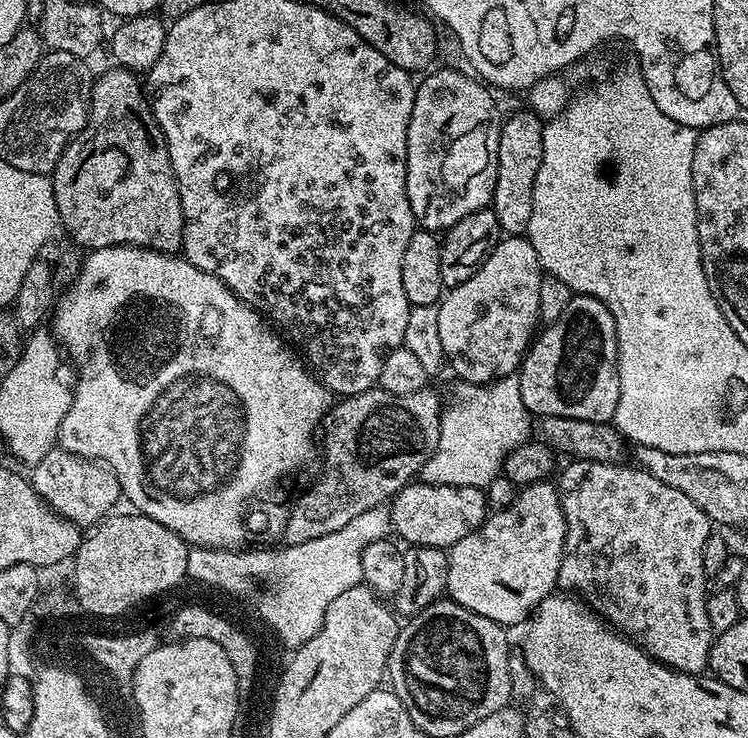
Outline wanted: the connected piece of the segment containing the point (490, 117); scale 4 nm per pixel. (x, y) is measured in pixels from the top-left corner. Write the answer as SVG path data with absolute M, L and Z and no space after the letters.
M444 68L441 72L431 72L423 77L424 81L416 84L414 114L410 114L408 197L417 225L421 229L440 234L466 218L466 214L491 205L498 174L498 138L502 115L495 98L487 92L489 89L467 71L455 72L452 68Z

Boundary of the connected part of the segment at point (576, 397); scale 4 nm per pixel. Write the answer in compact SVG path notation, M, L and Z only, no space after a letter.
M573 295L562 318L533 339L518 369L522 402L533 417L561 416L609 423L618 410L616 327L610 310L598 298Z

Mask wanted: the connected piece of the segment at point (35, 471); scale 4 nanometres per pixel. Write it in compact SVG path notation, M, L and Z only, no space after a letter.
M59 446L52 448L42 462L31 465L30 479L34 490L65 520L81 526L95 526L113 511L121 499L120 480L107 464L76 456Z

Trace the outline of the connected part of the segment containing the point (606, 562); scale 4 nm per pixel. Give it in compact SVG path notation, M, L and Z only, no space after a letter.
M572 460L559 473L558 491L562 502L562 514L566 518L566 542L564 543L564 557L560 567L559 587L572 594L579 594L607 623L619 630L625 637L631 638L644 649L648 655L679 672L691 676L698 676L708 672L710 646L714 639L710 619L707 617L707 600L710 588L706 583L704 567L702 566L702 546L706 546L706 538L713 535L714 528L709 516L694 504L679 490L658 481L654 476L639 466L627 468L627 463L603 464L589 460Z

